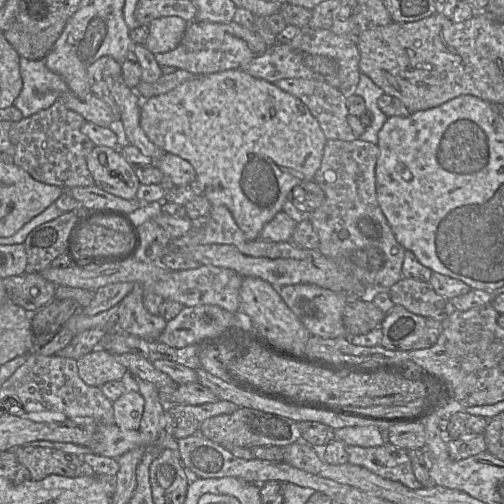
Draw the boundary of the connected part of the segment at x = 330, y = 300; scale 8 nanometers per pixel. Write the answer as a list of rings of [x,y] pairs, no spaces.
[[[313,284],[287,285],[279,288],[279,292],[311,335],[325,339],[348,337],[343,323],[343,311],[348,302],[348,297],[344,293],[334,292]]]

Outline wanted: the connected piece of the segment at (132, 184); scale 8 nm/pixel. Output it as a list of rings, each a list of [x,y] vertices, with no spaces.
[[[95,146],[87,156],[87,167],[95,185],[118,197],[136,198],[140,181],[120,152],[106,146]]]

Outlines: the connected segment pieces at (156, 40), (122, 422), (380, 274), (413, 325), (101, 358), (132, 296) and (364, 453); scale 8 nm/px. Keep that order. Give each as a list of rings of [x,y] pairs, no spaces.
[[[165,16],[149,24],[149,37],[145,46],[154,54],[174,50],[181,42],[189,23],[178,16]]]
[[[138,391],[125,392],[113,402],[115,424],[123,430],[139,430],[145,400]]]
[[[360,139],[327,140],[320,168],[314,176],[314,181],[324,191],[324,202],[311,212],[309,219],[319,237],[318,251],[369,287],[370,292],[371,290],[388,290],[402,279],[405,254],[405,249],[394,237],[377,201],[375,173],[378,156],[378,146],[370,142]]]
[[[395,305],[381,323],[383,337],[380,346],[393,351],[413,351],[433,346],[441,334],[441,322],[411,313],[401,305]]]
[[[98,348],[78,359],[77,368],[83,382],[93,387],[102,387],[110,381],[121,380],[128,372],[113,354]]]
[[[135,285],[132,291],[118,304],[119,328],[147,341],[157,341],[167,321],[153,315],[144,306],[145,288]]]
[[[390,442],[377,447],[346,446],[348,463],[366,468],[370,472],[410,489],[422,488],[417,481],[408,452]]]

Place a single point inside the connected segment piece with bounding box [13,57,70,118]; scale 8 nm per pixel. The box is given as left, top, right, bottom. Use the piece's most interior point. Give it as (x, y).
(41, 88)

